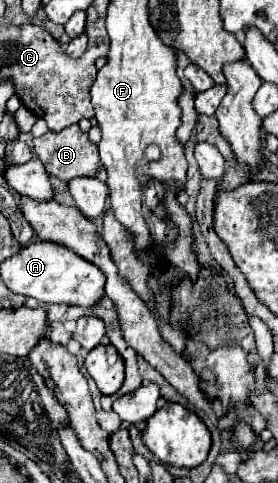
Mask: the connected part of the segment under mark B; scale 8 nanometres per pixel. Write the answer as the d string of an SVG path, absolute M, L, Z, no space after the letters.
M71 124L67 128L63 128L61 132L45 132L39 138L33 138L33 152L37 154L37 158L43 162L45 170L61 180L71 180L75 176L93 176L99 178L101 182L107 180L107 172L99 160L99 152L97 152L97 144L93 144L89 140L89 136L85 132L81 132L81 128L77 124Z

